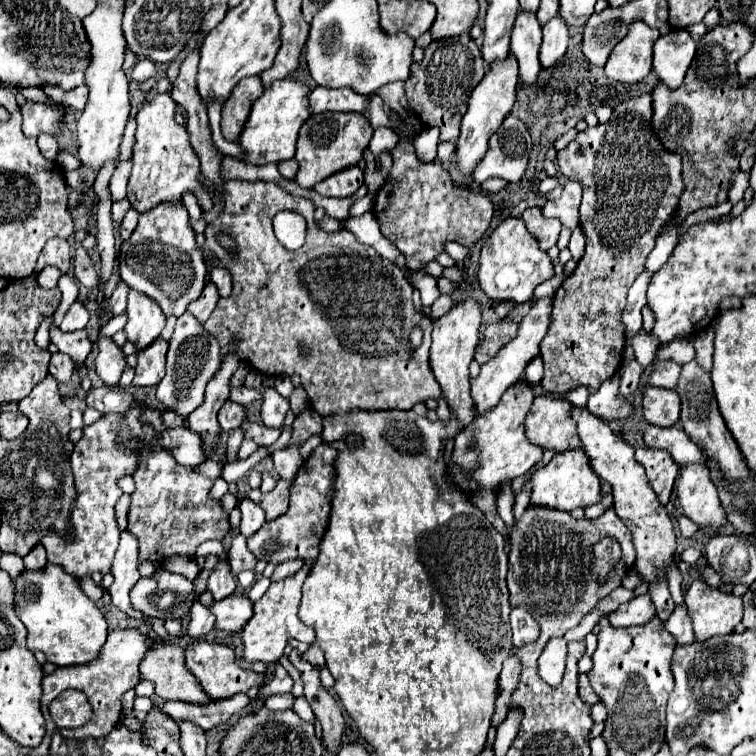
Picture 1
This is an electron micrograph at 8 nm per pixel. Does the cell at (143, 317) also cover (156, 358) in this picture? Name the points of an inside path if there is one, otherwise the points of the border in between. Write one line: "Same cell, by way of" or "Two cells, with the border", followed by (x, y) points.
Two cells, with the border (138, 351), (147, 348), (150, 344), (152, 344), (152, 342), (154, 342), (156, 338), (160, 337)

